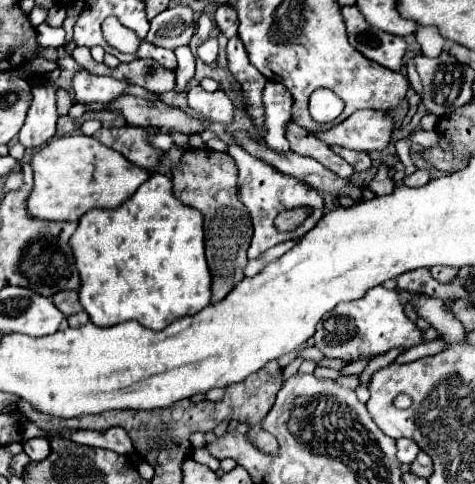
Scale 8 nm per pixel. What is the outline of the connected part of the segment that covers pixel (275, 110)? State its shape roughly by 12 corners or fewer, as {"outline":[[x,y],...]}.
{"outline":[[281,82],[263,90],[265,144],[291,152],[285,126],[293,96]]}

